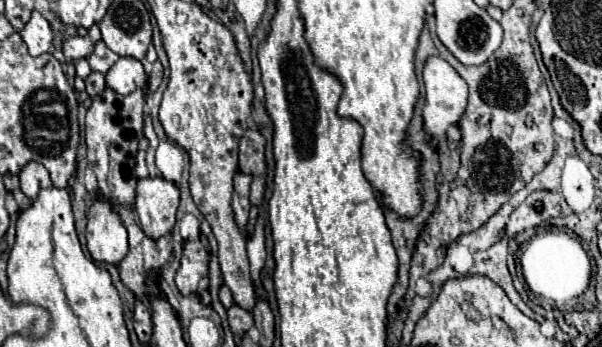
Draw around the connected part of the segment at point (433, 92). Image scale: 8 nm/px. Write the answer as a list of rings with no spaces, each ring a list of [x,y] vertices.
[[[430,56],[424,64],[424,88],[426,88],[426,102],[422,108],[424,118],[424,132],[430,138],[442,138],[446,136],[446,130],[460,122],[466,104],[468,104],[468,84],[464,78],[440,56]]]

